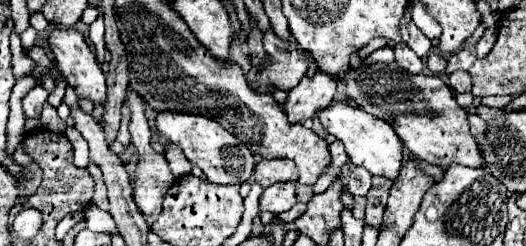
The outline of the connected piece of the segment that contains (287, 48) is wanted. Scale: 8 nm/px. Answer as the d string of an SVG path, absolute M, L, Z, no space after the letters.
M273 28L265 32L265 52L273 60L273 64L257 74L257 82L249 84L257 92L267 92L267 84L275 84L281 90L291 90L301 76L307 72L309 64L315 62L313 54L299 48L291 40L281 40Z

